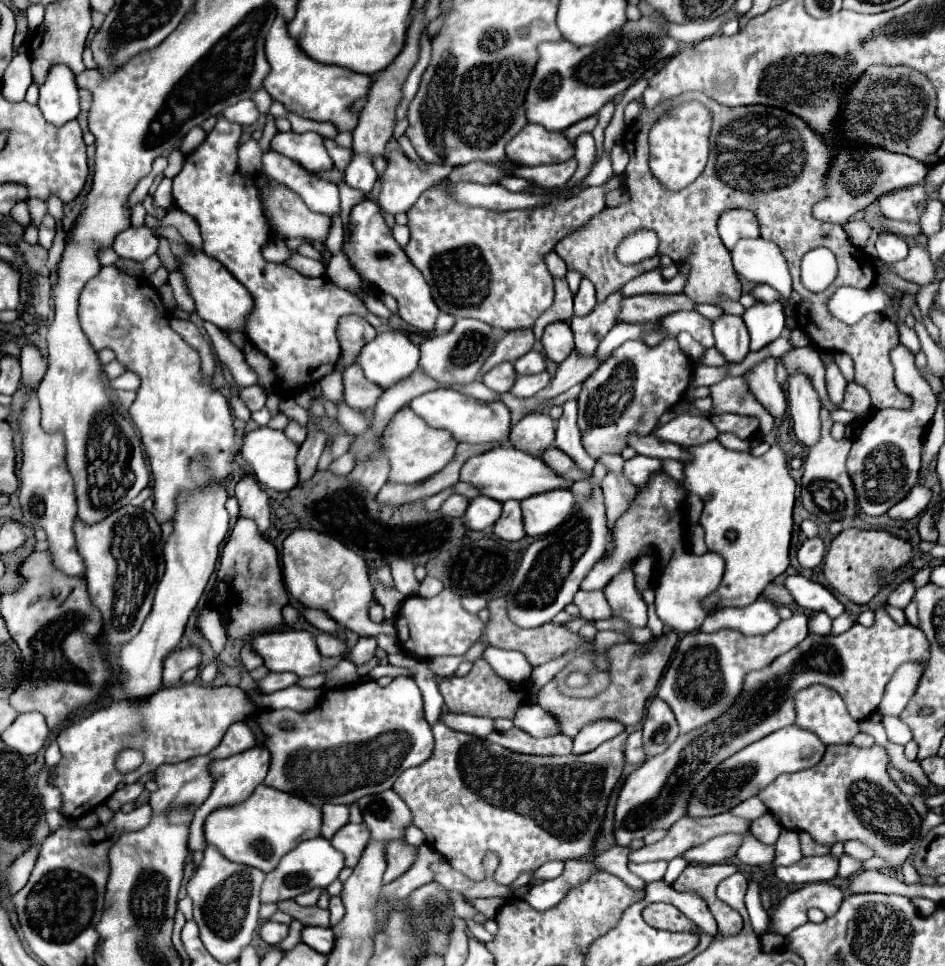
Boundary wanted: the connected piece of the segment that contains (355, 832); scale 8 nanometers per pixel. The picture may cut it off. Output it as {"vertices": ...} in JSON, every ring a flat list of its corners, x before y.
{"vertices":[[348,823,348,825,344,825,344,829,340,829,336,833,336,837,332,837,334,849,344,853,346,867,354,867,358,863,358,859,362,857,362,851,366,849,368,843,370,843,370,831,364,823,362,825]]}

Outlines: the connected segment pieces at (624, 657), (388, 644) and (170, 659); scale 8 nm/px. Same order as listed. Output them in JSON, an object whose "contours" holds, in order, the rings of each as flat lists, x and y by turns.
{"contours":[[[666,631,656,641,656,645,648,653,644,653,640,657,636,657,636,651,640,649,640,645,636,645,636,643,612,645,606,651,608,663,610,663,610,667,608,667,610,685,602,693,598,693,592,699,566,697,566,695,562,695,558,691,558,681,552,679,538,691,538,705,542,709,546,709,550,715,554,715,554,719,558,721,558,733,568,735,568,737,576,737,582,727,586,727,592,721,600,721,600,719,614,719,614,721,620,721,626,727,634,727,634,725,638,725,642,721,646,701,656,691,658,681,660,681,660,677,664,673,666,663,670,661,670,655,672,655,676,643,678,643,678,635,674,631]],[[378,635,376,641,378,641,378,647,384,649,386,653,398,653,400,651,398,639,394,635]],[[186,645,186,647,174,649,164,659,164,687,180,683,180,675,186,669,198,667,200,659,202,659,202,651,196,645]]]}

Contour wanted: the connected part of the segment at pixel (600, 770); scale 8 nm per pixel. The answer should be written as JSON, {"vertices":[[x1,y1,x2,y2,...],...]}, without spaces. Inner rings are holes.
{"vertices":[[436,723,434,725,434,739,436,739,436,747,432,757,426,761,426,765,420,767,412,767,406,769,394,783,394,791,406,801,406,805,412,809,414,815,414,825,426,835,426,841,432,849,436,849,438,853,442,853,450,865,458,871,462,871,464,875,468,875,474,881,482,881,484,879,484,865,482,859,488,851,494,851,500,859,496,871,494,871,494,879,500,885,512,885,520,873,524,871,536,871,538,867,542,867,548,861,568,861,568,859,584,859,584,857,592,857,594,855,594,843,596,837,600,833,604,815,606,815,606,807,608,807,608,797,612,793,612,789,616,787,618,779,622,777,622,769,624,769,624,745,626,745,626,737,628,733,620,733,618,737,614,737,612,741,606,741,604,745,600,745,598,749,594,749,592,753,584,753,584,755,568,755,568,757,528,757,528,755,520,755,520,753,512,753,500,745,494,745,486,739,478,739,466,733,458,733,450,727,446,727,444,723]]}

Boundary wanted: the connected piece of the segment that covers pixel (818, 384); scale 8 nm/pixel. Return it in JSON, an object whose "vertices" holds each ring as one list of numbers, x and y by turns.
{"vertices":[[814,345,800,347,800,349,792,349,790,353,782,355,782,361,784,361,788,373,800,371,800,373,804,373,804,375,808,375,808,377,812,379,812,385,814,385,814,389,818,391,820,401,822,401,822,405,824,405,828,411,834,411,834,409,836,409,836,407,830,403,830,399,828,399,826,385,824,385,824,365,822,365,822,361,820,361,820,351,818,351]]}

